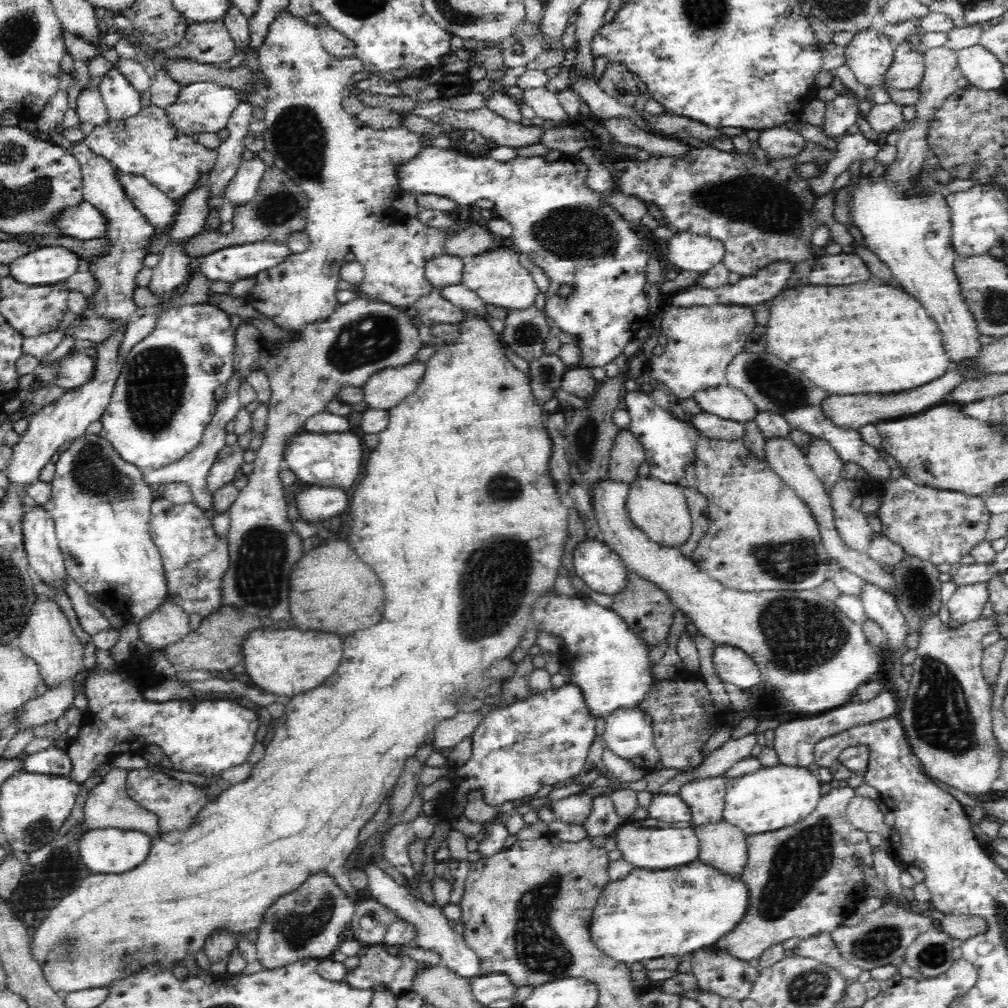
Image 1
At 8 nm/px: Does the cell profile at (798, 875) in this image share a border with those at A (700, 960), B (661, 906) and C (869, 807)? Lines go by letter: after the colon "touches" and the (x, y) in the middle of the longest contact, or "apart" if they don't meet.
A: touches (728, 954)
B: touches (744, 915)
C: touches (849, 819)

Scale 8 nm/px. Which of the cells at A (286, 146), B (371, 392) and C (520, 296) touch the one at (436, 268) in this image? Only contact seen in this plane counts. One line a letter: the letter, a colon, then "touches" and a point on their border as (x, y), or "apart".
A: touches (423, 267)
B: apart
C: touches (461, 271)

